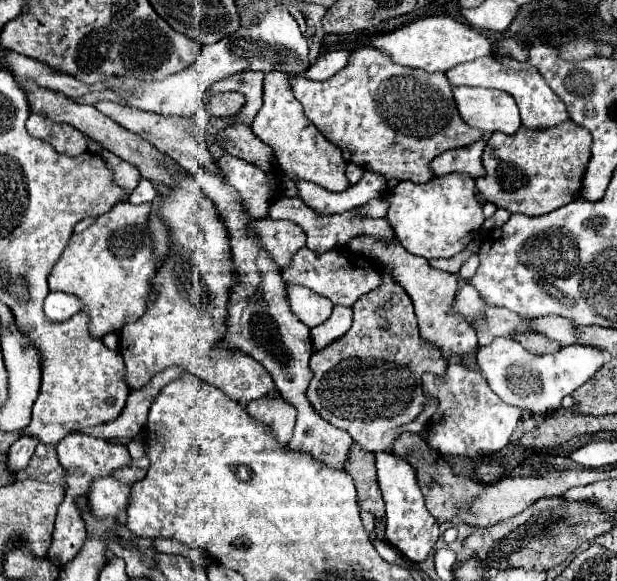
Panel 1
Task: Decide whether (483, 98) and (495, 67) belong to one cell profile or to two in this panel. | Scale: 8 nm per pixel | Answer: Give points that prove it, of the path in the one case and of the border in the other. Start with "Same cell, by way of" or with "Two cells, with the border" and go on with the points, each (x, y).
Two cells, with the border (453, 87), (490, 88), (509, 93), (514, 97), (516, 105), (518, 105), (522, 126)

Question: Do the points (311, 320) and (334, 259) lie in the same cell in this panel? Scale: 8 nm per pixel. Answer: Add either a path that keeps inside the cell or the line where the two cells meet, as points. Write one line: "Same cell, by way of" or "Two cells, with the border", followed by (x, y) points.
Two cells, with the border (286, 284), (307, 287), (314, 291), (314, 293), (330, 299), (335, 306)

